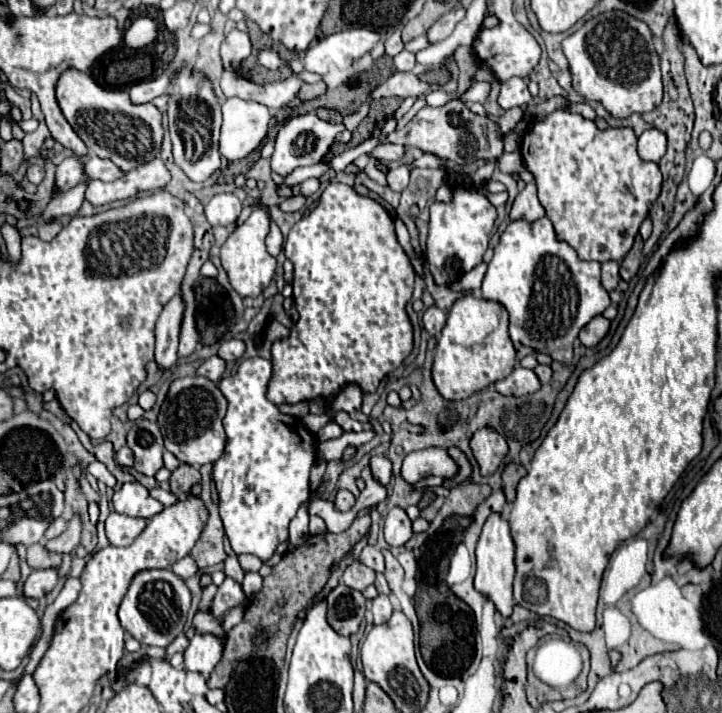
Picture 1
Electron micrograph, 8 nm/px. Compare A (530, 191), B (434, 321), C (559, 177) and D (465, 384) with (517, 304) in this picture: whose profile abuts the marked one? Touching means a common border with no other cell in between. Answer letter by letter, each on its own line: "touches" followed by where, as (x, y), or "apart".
A: touches (527, 220)
B: apart
C: touches (569, 244)
D: touches (507, 313)

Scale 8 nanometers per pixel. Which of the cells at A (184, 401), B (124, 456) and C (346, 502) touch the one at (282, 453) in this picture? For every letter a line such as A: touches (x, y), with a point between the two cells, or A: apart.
A: touches (222, 422)
B: apart
C: apart

